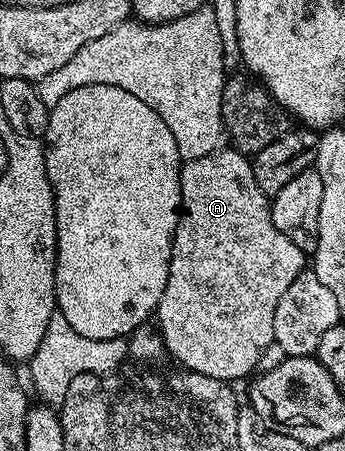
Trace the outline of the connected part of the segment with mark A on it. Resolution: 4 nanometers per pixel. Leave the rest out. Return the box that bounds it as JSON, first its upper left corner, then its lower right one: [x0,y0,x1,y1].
[156,147,308,383]

